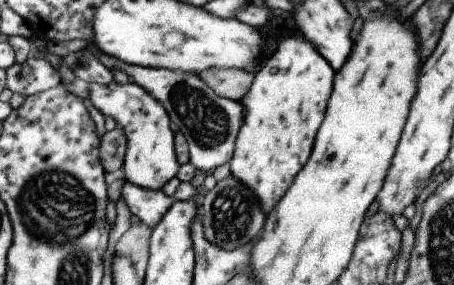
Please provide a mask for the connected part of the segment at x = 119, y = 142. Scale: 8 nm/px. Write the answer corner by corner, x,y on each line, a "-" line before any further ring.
119,126
105,132
105,135
100,139
99,157
107,173
113,173
113,176
121,174
126,145
125,132

